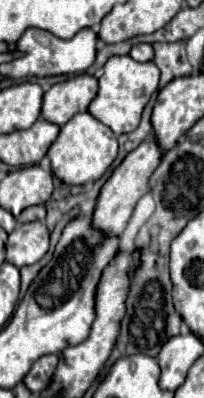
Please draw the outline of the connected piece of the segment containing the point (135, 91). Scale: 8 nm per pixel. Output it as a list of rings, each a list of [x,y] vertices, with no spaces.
[[[112,56],[102,68],[102,76],[98,78],[100,88],[96,98],[90,102],[88,112],[112,128],[112,132],[118,136],[132,132],[140,124],[142,110],[150,96],[158,90],[158,78],[160,72],[154,62],[136,62],[132,56]]]

